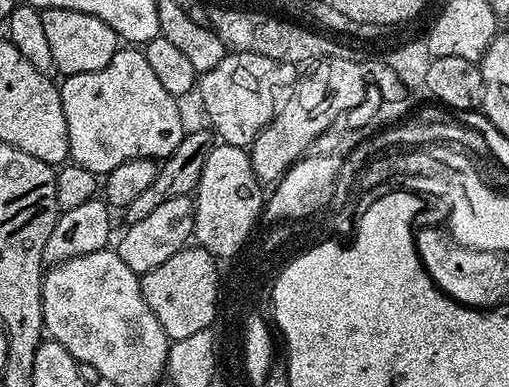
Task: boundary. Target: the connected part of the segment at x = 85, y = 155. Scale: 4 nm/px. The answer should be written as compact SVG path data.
M120 48L98 72L69 74L59 83L62 112L66 116L66 132L70 140L68 149L71 161L82 168L90 168L97 176L109 174L118 164L135 158L155 158L163 160L172 155L186 133L184 118L180 115L181 103L154 77L150 64L140 48Z

